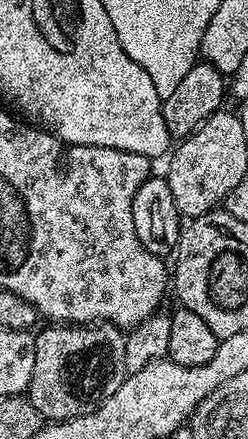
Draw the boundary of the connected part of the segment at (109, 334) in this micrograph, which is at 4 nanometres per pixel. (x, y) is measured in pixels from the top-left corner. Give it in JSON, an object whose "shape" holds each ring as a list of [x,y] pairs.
{"shape":[[[53,323],[51,326],[41,327],[35,333],[36,349],[34,350],[34,374],[28,383],[27,397],[38,410],[38,414],[45,421],[59,422],[73,420],[85,416],[95,410],[118,386],[122,386],[125,378],[124,363],[126,362],[125,333],[112,324],[75,324]]]}

